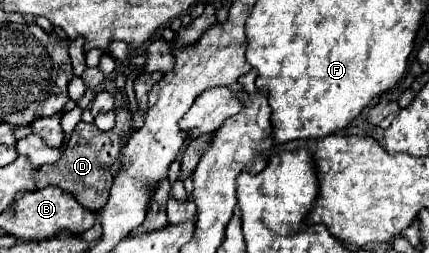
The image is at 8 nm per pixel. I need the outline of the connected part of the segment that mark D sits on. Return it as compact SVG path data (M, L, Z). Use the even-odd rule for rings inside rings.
M119 107L117 117L115 117L115 127L111 131L99 131L93 123L77 123L75 131L71 133L65 151L61 155L61 159L53 165L43 165L37 169L35 173L35 185L37 189L43 189L47 185L57 185L61 189L67 189L71 195L75 195L75 199L79 199L83 205L87 205L91 211L97 211L99 205L103 205L103 201L107 201L107 189L111 183L111 163L117 159L119 149L123 145L123 139L127 139L131 135L133 127L133 117L129 113L129 109Z

